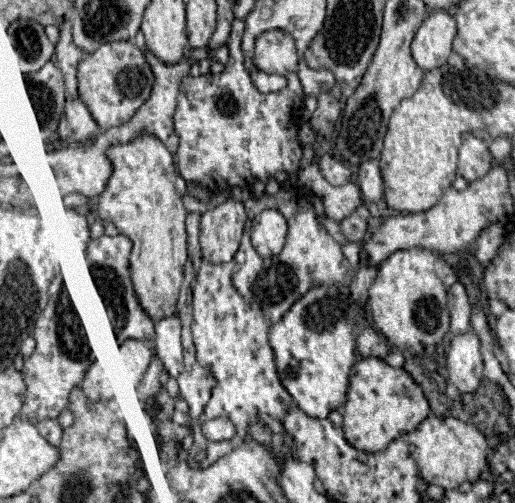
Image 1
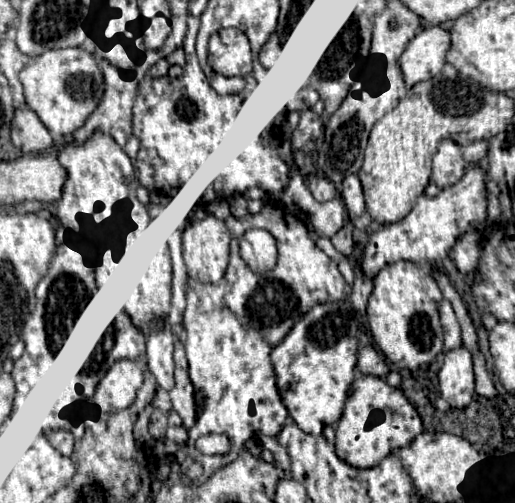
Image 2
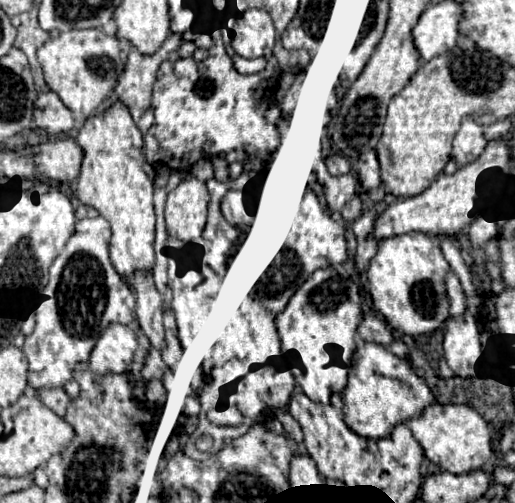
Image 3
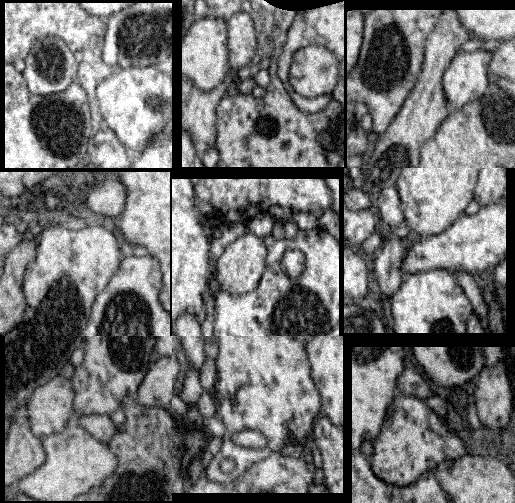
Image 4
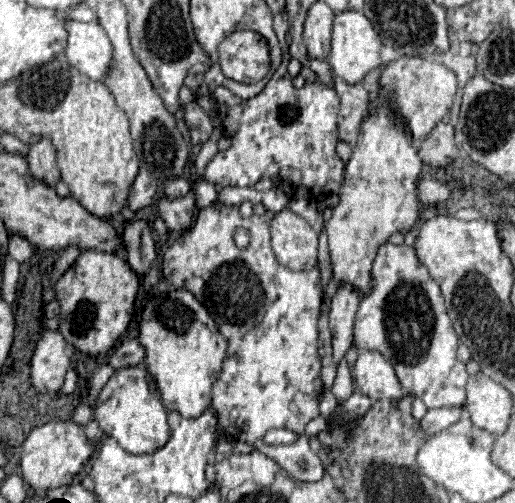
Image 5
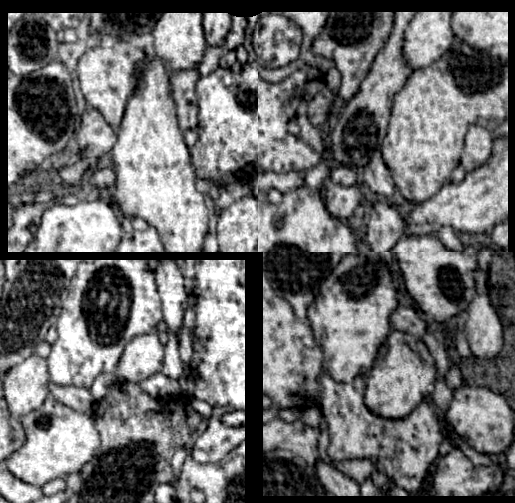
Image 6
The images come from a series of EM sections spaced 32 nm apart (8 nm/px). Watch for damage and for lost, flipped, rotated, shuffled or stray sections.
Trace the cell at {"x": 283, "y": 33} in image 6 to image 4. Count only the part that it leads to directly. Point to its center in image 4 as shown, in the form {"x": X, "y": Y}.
{"x": 314, "y": 70}

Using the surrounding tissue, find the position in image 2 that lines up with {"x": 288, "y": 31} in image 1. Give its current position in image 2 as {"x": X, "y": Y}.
{"x": 241, "y": 31}

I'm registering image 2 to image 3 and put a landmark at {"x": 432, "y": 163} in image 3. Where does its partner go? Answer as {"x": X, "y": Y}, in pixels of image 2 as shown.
{"x": 411, "y": 186}

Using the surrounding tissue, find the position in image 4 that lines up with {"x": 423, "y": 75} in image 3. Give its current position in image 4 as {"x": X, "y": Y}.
{"x": 455, "y": 122}

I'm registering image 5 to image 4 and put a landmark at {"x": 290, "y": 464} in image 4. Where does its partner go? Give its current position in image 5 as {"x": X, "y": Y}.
{"x": 239, "y": 459}

